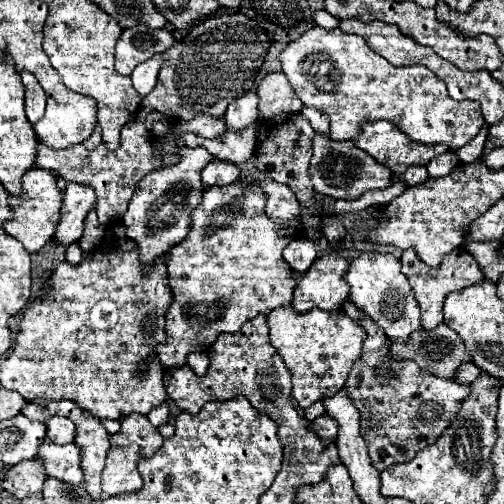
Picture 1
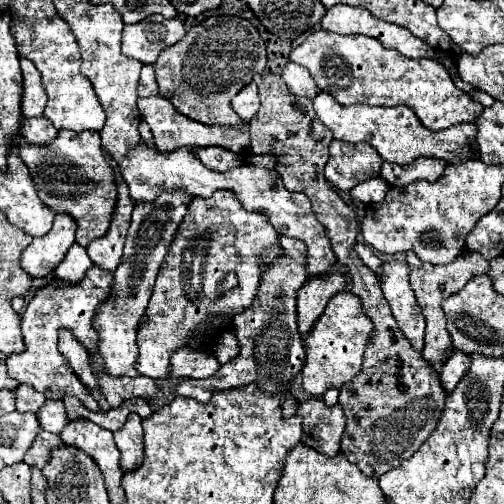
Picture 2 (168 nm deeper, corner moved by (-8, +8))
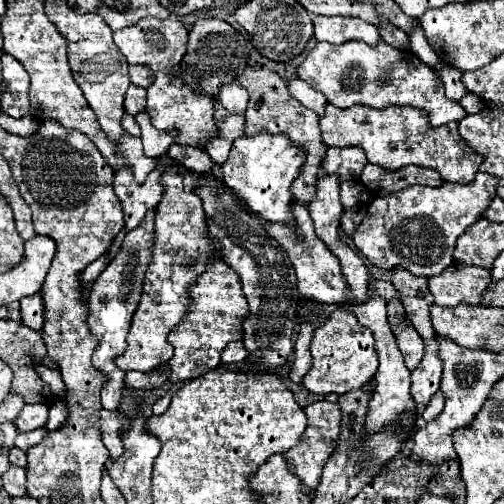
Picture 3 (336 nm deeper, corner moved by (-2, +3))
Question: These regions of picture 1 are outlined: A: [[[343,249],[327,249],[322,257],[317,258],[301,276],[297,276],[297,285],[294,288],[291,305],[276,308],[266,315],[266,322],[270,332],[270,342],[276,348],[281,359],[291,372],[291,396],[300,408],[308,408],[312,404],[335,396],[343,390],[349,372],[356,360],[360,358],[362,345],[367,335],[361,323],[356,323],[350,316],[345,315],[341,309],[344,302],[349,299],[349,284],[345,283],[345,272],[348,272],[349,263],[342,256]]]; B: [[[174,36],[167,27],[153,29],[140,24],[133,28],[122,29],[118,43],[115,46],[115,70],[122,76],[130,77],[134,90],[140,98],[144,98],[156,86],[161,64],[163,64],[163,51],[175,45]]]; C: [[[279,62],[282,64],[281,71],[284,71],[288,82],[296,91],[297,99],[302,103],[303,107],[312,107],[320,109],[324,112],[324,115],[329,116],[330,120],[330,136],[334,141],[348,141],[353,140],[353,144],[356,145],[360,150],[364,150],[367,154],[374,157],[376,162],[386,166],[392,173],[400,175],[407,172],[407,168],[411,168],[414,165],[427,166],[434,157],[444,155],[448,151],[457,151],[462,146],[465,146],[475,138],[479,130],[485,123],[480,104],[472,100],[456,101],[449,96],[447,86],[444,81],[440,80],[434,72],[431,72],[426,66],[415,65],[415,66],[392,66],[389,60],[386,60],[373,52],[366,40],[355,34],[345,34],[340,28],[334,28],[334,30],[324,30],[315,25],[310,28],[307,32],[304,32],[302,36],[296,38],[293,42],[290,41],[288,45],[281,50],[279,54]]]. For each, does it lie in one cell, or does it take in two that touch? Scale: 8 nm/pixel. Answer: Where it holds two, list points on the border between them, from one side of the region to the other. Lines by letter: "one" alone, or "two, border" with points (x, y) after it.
A: two, border (291, 305), (297, 313), (304, 313), (312, 307), (326, 310), (340, 309)
B: two, border (161, 54), (159, 52), (155, 53), (146, 61), (141, 62), (131, 72), (130, 76)
C: two, border (354, 139), (365, 121), (387, 119), (410, 139), (419, 143), (443, 142), (450, 150)

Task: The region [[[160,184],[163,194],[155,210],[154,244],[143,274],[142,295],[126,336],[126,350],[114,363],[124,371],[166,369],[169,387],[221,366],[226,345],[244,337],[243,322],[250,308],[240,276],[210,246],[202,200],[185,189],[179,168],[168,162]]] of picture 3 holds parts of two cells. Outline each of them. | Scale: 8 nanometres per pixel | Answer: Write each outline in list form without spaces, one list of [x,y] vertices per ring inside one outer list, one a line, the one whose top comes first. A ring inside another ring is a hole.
[[[168,162],[160,184],[163,194],[155,210],[154,244],[150,263],[143,274],[142,295],[126,336],[126,350],[114,358],[115,365],[124,371],[151,372],[162,368],[173,357],[172,345],[167,340],[168,333],[186,317],[189,286],[205,271],[209,261],[219,256],[207,238],[202,200],[196,193],[185,189],[179,168]]]
[[[219,257],[209,261],[205,271],[189,286],[186,317],[168,333],[167,340],[172,345],[173,357],[162,366],[162,369],[167,370],[165,386],[196,379],[221,366],[221,356],[226,345],[241,341],[244,337],[243,322],[249,313],[250,308],[238,273]]]

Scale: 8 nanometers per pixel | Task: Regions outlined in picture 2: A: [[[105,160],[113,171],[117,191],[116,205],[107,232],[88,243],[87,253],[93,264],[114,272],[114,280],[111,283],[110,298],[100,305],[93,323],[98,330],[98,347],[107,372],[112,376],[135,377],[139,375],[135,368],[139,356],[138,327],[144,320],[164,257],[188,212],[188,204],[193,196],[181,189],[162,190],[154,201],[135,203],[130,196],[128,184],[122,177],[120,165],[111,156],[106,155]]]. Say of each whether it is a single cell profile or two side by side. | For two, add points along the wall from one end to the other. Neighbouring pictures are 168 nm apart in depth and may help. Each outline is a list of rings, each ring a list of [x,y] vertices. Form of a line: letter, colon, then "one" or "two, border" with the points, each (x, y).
A: two, border (135, 203), (130, 214), (121, 260), (114, 272)

